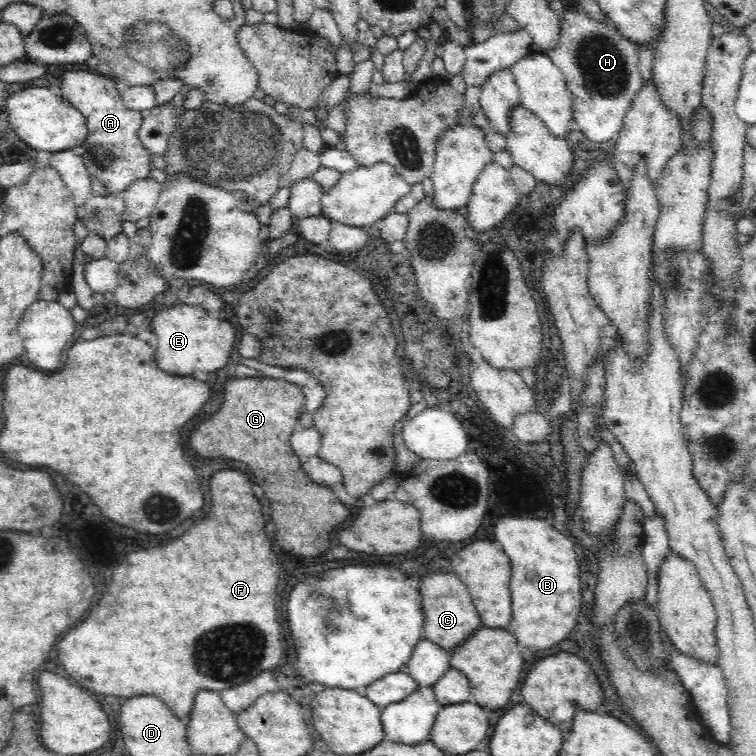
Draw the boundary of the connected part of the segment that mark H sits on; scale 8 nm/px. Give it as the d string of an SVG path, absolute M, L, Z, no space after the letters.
M563 10L560 16L560 38L556 46L545 53L563 72L566 84L572 95L574 125L592 143L606 142L616 139L624 126L625 116L631 108L630 104L642 87L643 76L638 68L639 54L634 45L610 22L600 22L590 18L583 10Z

